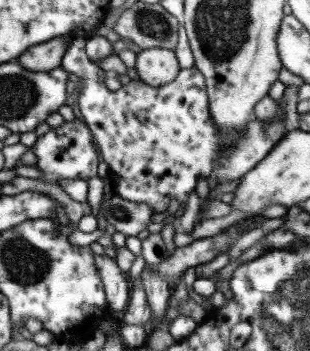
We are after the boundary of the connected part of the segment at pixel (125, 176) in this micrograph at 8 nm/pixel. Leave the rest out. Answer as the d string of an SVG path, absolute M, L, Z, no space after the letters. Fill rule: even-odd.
M79 37L73 38L67 47L61 67L75 79L84 81L77 103L101 151L102 161L110 167L109 178L115 195L127 201L146 203L153 211L167 210L172 199L187 202L189 194L196 191L197 176L206 178L212 187L220 179L229 182L243 178L287 136L285 112L267 125L251 119L233 151L223 155L217 141L217 125L209 114L204 75L195 66L180 68L177 77L161 87L131 79L118 90L108 90L104 83L105 71L88 58L86 40Z

